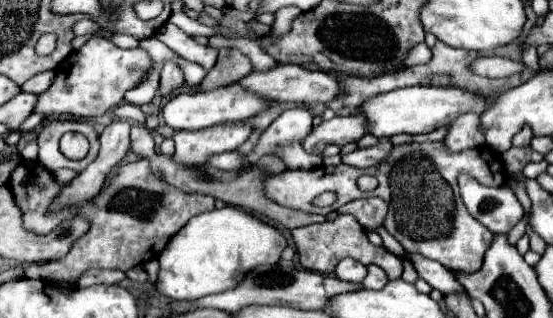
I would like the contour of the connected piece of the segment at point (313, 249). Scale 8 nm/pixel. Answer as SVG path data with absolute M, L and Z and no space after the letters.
M339 214L335 220L327 220L323 224L301 226L297 230L291 230L291 236L293 236L295 248L297 248L297 254L299 254L299 262L301 262L301 266L305 270L313 270L313 272L321 272L321 274L331 274L339 260L353 258L353 260L359 260L365 266L369 266L369 264L381 266L387 272L389 280L401 278L401 258L393 256L383 246L373 246L367 240L365 228L351 214Z

